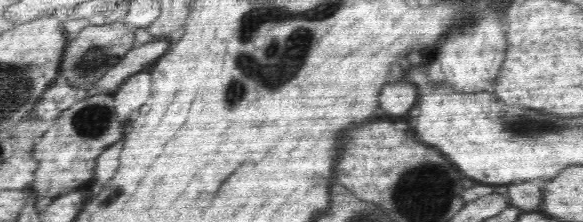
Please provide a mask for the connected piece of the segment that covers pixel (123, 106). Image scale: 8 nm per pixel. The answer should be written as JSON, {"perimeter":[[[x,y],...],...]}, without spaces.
{"perimeter":[[[145,70],[129,76],[112,95],[119,118],[129,118],[131,112],[141,108],[151,96],[151,73]]]}

